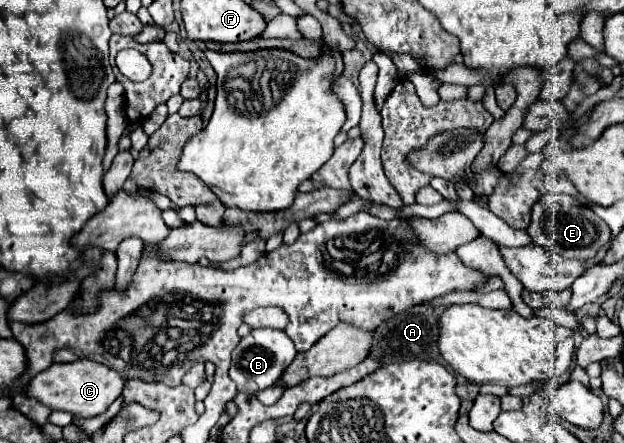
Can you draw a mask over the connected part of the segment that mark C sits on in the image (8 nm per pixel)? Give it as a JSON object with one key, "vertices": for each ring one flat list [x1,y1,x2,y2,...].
{"vertices":[[81,358,69,364,53,364,51,368,39,372,31,378,31,384,27,386,27,396,43,402,51,410,65,410,81,418,91,418,97,414,103,414,121,394,123,394,125,378,101,362]]}

